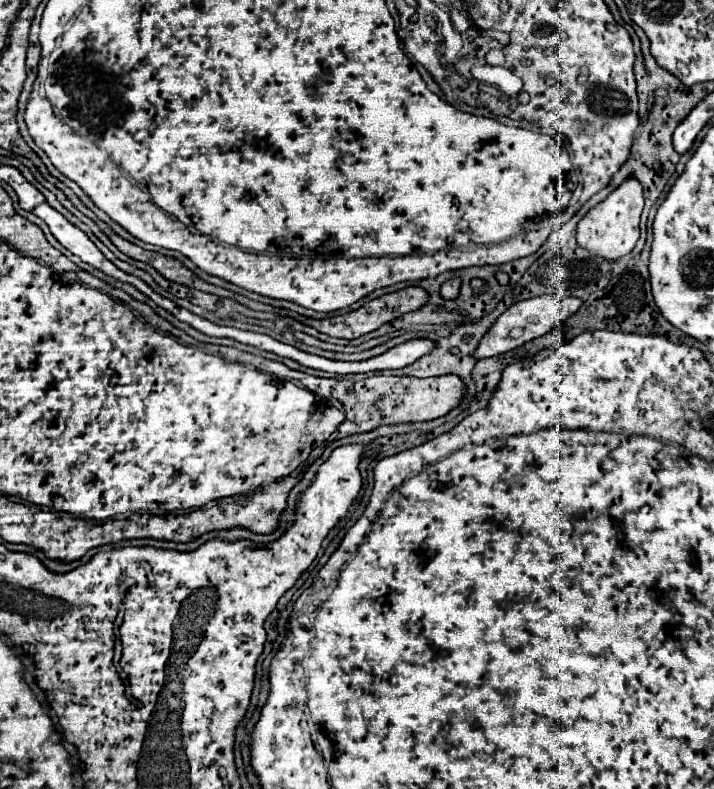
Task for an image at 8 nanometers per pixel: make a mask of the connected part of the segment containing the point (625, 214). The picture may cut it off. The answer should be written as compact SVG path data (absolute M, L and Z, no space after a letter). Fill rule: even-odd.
M628 178L622 182L606 200L596 204L580 222L578 222L578 244L586 250L596 252L598 256L604 256L608 260L616 260L620 256L626 256L638 236L638 224L640 224L640 214L644 208L644 194L642 194L642 184L636 178Z

